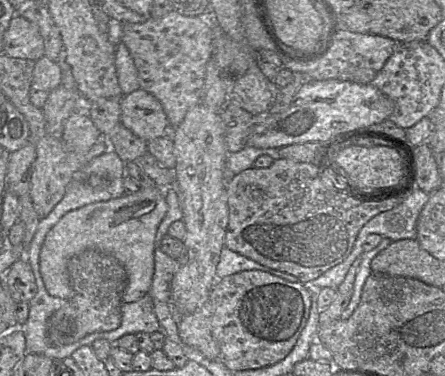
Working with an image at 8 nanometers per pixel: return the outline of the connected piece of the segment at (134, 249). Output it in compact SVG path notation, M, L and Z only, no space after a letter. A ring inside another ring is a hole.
M158 186L141 188L138 192L123 195L120 198L104 202L96 202L83 206L65 214L47 233L41 248L39 269L47 292L55 297L69 300L73 296L73 288L67 269L69 260L86 249L95 249L117 259L127 274L127 285L122 294L124 303L136 302L149 293L154 275L154 243L156 232L165 217L168 205L164 190Z

